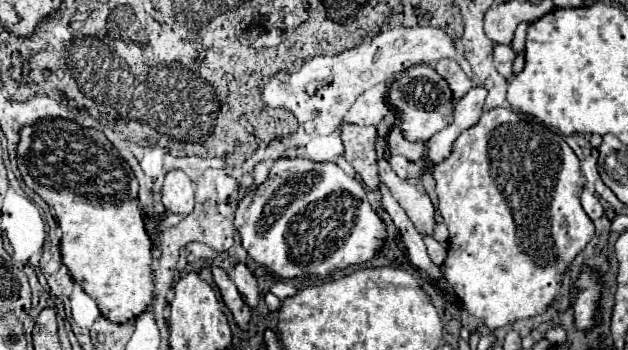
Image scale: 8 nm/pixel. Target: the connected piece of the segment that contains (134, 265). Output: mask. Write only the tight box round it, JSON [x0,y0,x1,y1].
[16,118,152,322]

